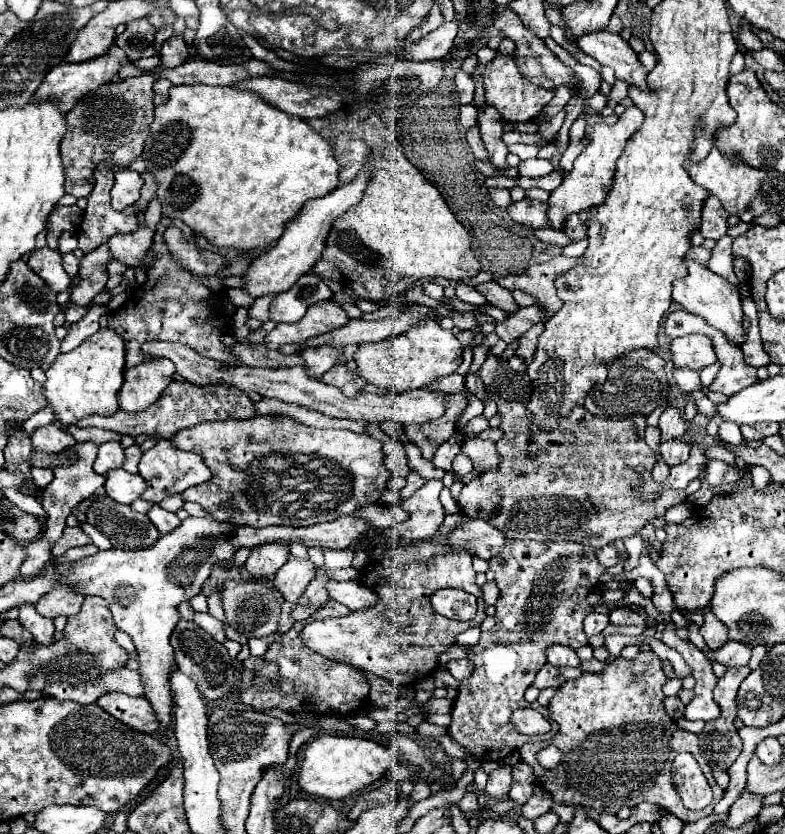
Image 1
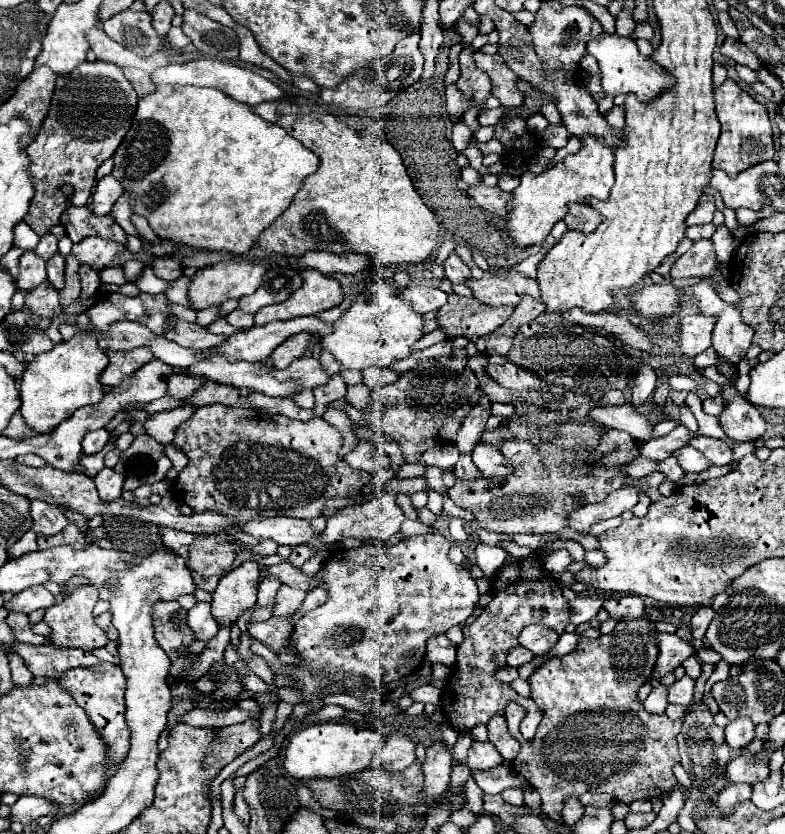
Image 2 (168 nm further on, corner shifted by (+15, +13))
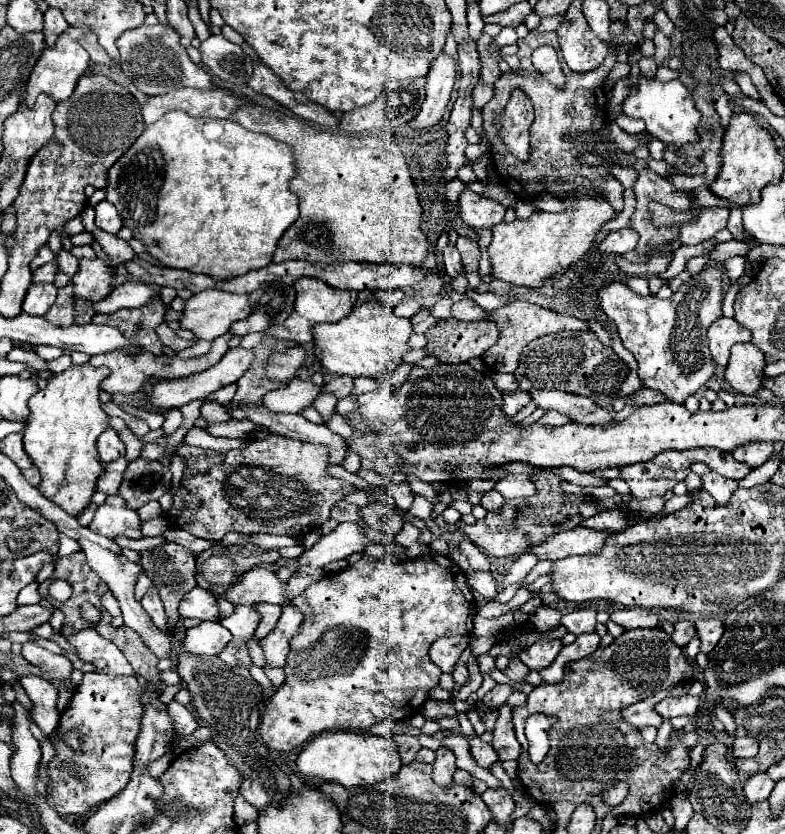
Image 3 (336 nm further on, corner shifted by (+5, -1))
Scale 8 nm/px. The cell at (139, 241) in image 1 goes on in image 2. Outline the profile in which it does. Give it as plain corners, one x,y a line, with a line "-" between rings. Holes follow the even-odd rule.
88,237
80,243
74,245
72,253
76,255
76,259
80,263
86,263
94,269
104,269
112,263
112,259
116,255
120,255
126,247
120,245
120,243
114,243
114,241
108,241
108,239
102,239
102,237

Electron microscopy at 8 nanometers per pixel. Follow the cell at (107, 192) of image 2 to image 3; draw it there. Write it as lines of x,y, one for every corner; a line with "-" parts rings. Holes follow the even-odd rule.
100,201
94,207
94,211
96,211
96,221
94,223
96,223
98,229
102,229
106,233
112,233
112,235
116,235
120,231
122,221
118,217
118,211
108,201

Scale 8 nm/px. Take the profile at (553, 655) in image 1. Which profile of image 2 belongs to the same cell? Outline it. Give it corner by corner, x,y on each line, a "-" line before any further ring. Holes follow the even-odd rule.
528,625
520,633
520,645
530,649
534,655
544,655
548,653
558,641
558,633
544,625

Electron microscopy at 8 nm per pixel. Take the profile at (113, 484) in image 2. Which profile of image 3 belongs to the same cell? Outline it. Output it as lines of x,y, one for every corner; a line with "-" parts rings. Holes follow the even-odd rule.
108,495
106,503
100,505
94,513
94,519
90,521
90,529
98,531
98,535
106,535
108,539
116,537
128,537
128,539
140,539
140,517
134,509
128,509
124,505
124,499
118,495

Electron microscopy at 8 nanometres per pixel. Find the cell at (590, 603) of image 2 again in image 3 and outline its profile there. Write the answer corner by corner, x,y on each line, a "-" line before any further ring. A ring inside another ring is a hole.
578,609
562,617
562,627
566,627
574,635
592,633
596,627
596,611
594,609

